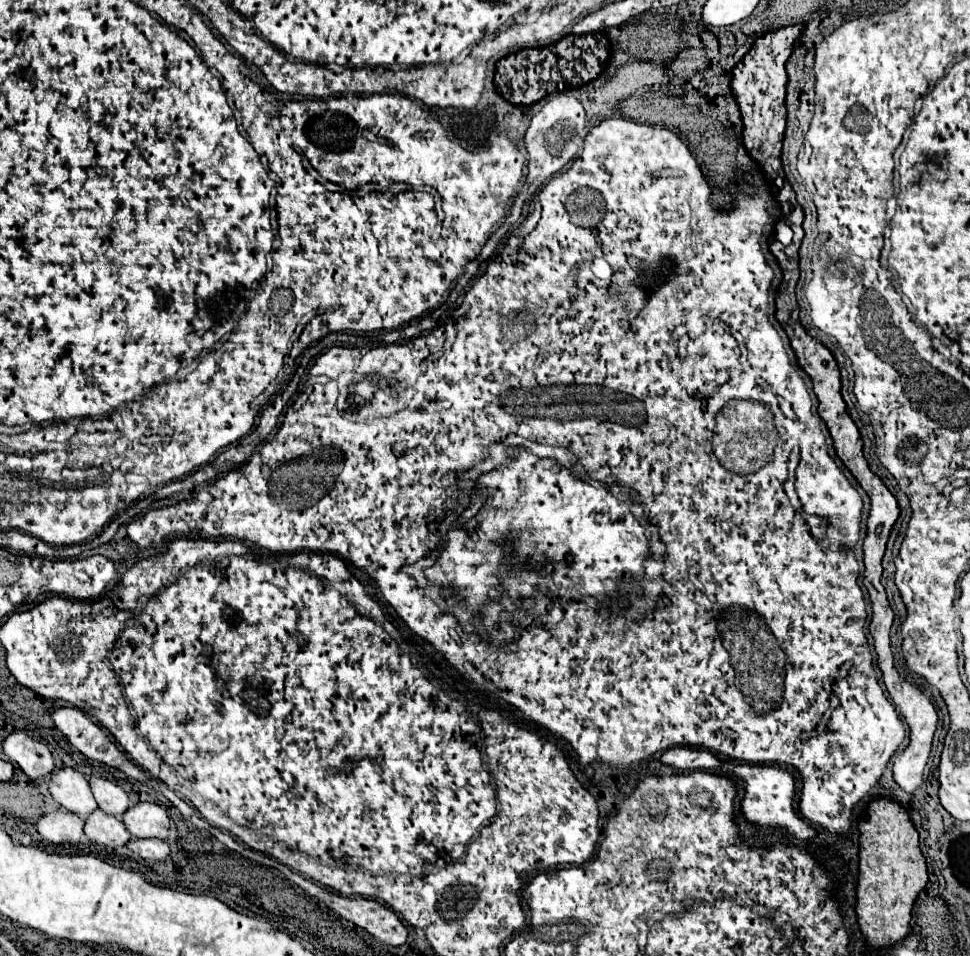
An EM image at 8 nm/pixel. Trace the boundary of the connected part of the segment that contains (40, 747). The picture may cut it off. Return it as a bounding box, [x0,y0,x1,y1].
[2,731,54,779]

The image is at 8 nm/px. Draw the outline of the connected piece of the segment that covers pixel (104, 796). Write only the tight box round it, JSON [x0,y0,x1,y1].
[90,777,128,817]

